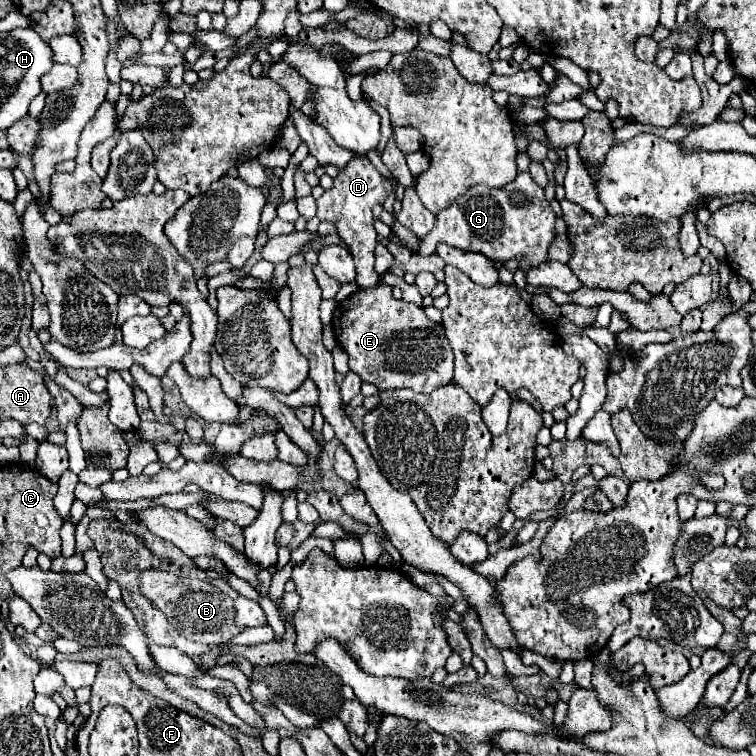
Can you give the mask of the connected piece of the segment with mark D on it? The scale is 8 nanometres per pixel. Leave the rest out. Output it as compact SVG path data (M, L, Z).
M357 157L339 173L333 189L325 191L317 199L319 221L329 221L335 225L339 239L347 245L349 253L355 259L359 287L371 287L371 285L375 285L375 281L379 281L379 275L373 269L373 263L375 263L373 249L377 245L377 233L373 229L371 207L377 203L383 205L383 201L387 199L391 189L393 189L393 185L369 163L367 157Z

